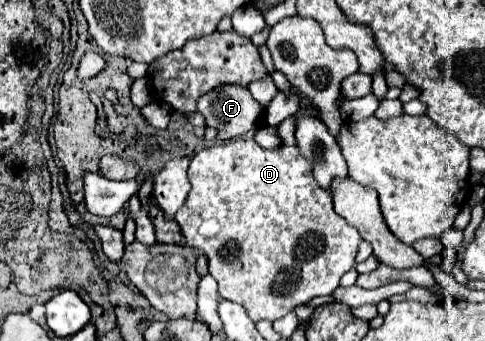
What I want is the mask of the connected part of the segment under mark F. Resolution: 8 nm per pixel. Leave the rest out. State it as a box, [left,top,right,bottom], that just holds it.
[198,84,262,140]

